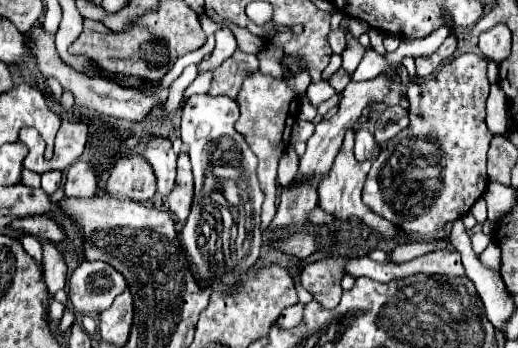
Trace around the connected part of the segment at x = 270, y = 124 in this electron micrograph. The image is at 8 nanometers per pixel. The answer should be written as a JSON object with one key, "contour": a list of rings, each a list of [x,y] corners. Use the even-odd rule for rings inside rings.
{"contour":[[[253,71],[253,75],[249,75],[243,81],[243,87],[237,95],[239,107],[241,107],[241,117],[235,123],[235,129],[245,137],[245,141],[249,143],[249,147],[253,149],[253,153],[259,157],[259,181],[261,187],[265,191],[265,203],[263,203],[263,211],[261,211],[261,221],[263,227],[269,227],[269,223],[275,217],[277,211],[277,193],[279,193],[279,183],[277,183],[277,163],[283,155],[283,151],[289,145],[289,137],[291,137],[291,129],[295,125],[295,117],[299,111],[299,99],[293,91],[289,91],[285,81],[279,81],[275,77],[263,75],[261,71]]]}

